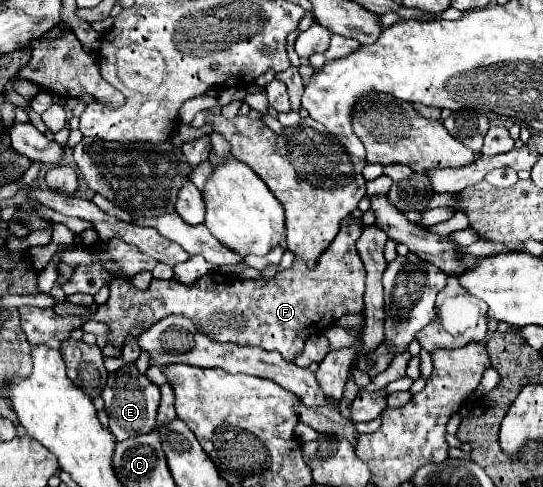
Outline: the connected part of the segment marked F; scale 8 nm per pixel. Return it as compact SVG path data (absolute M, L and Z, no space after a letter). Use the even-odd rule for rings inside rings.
M346 217L340 223L340 233L320 255L314 269L308 269L306 263L296 257L290 269L280 271L274 277L224 279L224 273L208 273L190 287L172 279L154 279L146 291L136 289L128 281L114 279L110 283L108 301L100 305L98 311L88 318L59 316L52 307L21 306L18 309L20 323L30 345L48 345L52 349L60 349L62 339L70 337L73 329L79 328L87 320L100 321L110 329L108 343L122 349L126 337L138 337L140 333L144 333L144 329L150 329L150 325L158 323L168 315L182 315L196 325L198 333L204 333L212 341L254 345L268 351L278 351L286 361L292 361L302 351L304 341L312 333L324 331L342 315L364 311L362 295L366 271L356 251L356 241L362 229L364 225L360 219ZM222 317L226 321L224 325Z

